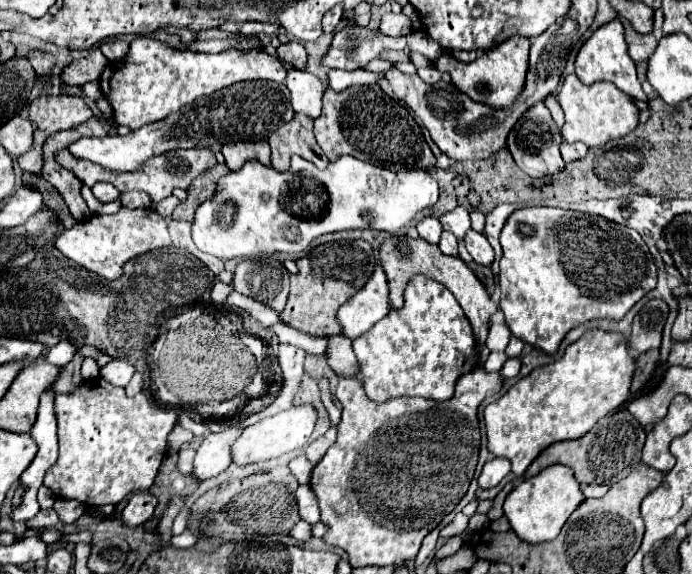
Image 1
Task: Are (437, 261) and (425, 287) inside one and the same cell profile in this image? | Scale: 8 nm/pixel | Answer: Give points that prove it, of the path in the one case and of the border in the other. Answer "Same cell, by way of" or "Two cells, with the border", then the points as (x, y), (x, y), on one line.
Two cells, with the border (403, 304), (403, 294), (406, 285), (417, 274), (426, 275), (426, 277), (442, 283), (446, 289), (452, 292), (452, 295)

